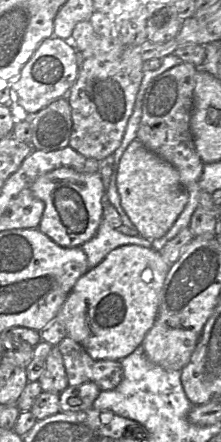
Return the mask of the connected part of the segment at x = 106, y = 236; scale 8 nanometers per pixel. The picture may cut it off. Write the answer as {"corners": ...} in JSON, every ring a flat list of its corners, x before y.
{"corners":[[103,219,94,237,85,242,81,248,87,255,89,268,92,269,97,266,109,252,119,246,127,244,136,244,147,248,151,247,150,240,141,235,126,235,112,227,108,221]]}

